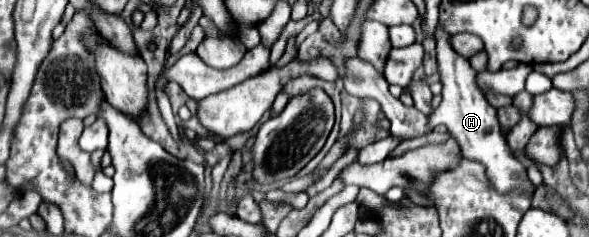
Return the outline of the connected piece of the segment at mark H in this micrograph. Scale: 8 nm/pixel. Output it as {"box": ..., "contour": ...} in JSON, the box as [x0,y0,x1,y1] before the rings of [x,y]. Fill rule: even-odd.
{"box":[429,23,535,195],"contour":[[[437,23],[435,41],[437,41],[437,65],[439,65],[439,75],[441,75],[441,83],[443,83],[443,101],[429,117],[429,125],[437,127],[439,123],[443,123],[449,129],[449,133],[455,137],[455,141],[459,143],[461,153],[467,159],[479,161],[487,167],[487,177],[489,177],[491,185],[495,187],[495,191],[505,195],[513,187],[519,187],[533,195],[535,187],[527,179],[525,167],[513,157],[513,153],[507,147],[505,137],[501,137],[503,133],[501,133],[501,125],[497,121],[497,109],[487,103],[485,95],[481,93],[481,89],[477,85],[475,69],[469,65],[469,59],[461,57],[451,47],[449,37],[451,35],[445,33],[445,29],[441,29],[441,23]]]}

